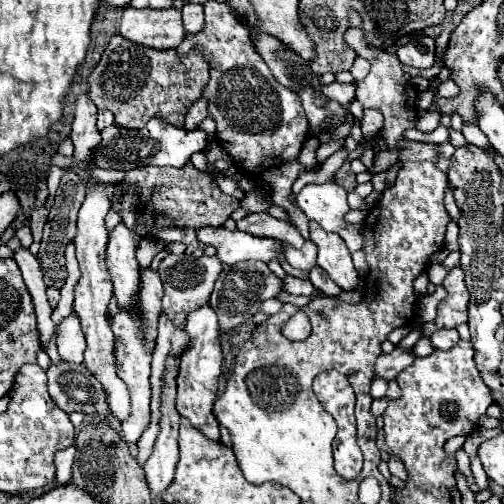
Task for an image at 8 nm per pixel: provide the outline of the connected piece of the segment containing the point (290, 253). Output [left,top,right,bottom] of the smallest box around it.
[282,240,316,272]

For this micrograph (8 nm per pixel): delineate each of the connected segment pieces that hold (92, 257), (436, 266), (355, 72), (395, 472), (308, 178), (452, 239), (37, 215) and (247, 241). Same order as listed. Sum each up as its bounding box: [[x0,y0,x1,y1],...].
[[74,182,130,420],[428,263,448,285],[350,56,370,82],[388,456,408,481],[292,150,348,194],[444,221,459,252],[30,206,48,242],[198,228,280,266]]

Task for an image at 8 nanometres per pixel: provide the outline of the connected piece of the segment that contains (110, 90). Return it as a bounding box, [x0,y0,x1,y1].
[88,36,210,128]

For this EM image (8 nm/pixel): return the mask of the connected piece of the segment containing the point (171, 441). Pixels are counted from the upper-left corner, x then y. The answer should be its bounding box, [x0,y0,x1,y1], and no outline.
[144,358,180,500]

